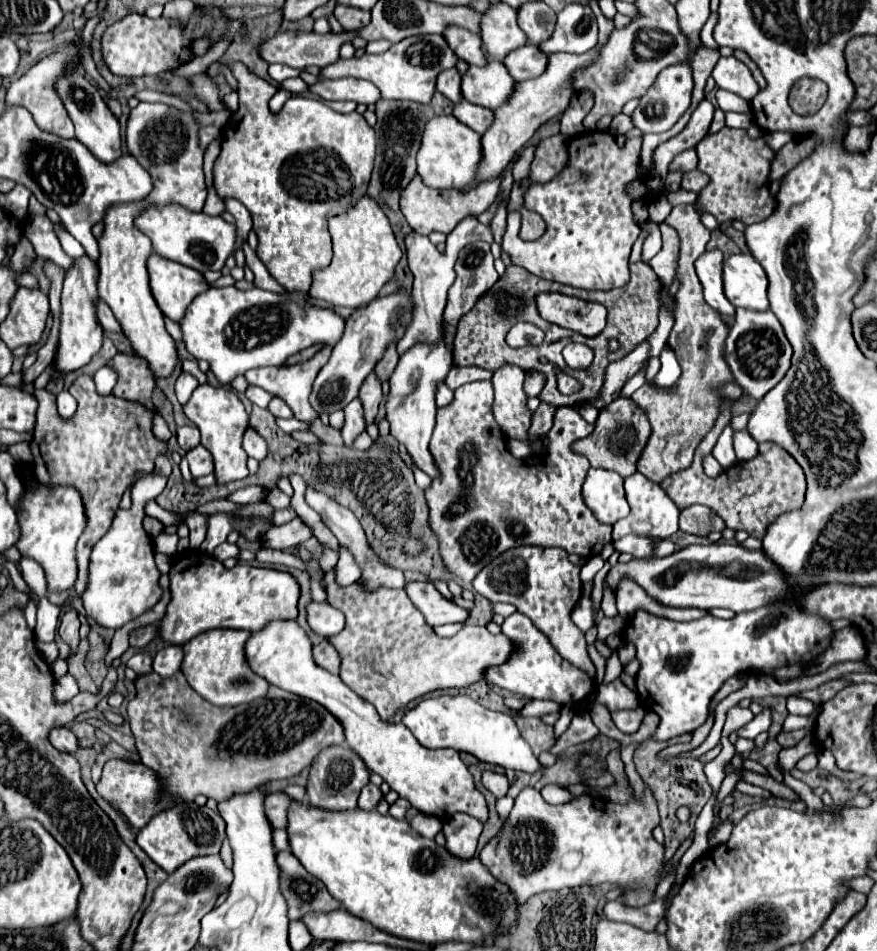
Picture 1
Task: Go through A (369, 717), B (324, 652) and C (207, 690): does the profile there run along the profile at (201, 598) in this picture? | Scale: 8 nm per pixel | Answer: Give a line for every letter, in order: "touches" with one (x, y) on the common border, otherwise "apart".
A: touches (274, 621)
B: apart
C: touches (219, 629)

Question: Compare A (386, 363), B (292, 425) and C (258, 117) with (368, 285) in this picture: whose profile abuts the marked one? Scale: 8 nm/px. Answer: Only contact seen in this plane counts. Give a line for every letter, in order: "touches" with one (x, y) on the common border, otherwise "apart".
A: apart
B: apart
C: touches (332, 241)

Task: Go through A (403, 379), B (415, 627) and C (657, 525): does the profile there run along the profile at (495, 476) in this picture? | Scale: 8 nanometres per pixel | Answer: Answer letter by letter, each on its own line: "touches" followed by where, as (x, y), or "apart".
A: touches (429, 446)
B: apart
C: touches (611, 534)

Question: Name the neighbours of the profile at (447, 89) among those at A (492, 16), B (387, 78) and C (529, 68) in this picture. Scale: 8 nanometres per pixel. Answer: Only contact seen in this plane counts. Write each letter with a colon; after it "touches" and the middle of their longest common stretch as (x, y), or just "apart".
A: apart
B: touches (438, 77)
C: apart

